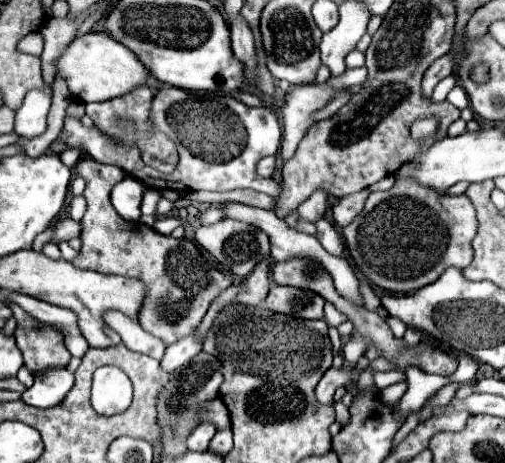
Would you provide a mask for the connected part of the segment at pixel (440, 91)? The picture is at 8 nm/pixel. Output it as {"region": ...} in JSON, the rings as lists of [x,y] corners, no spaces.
{"region":[[[455,75],[445,77],[445,79],[435,87],[435,91],[433,91],[433,95],[431,95],[431,101],[435,101],[435,103],[445,101],[445,99],[447,99],[447,93],[453,89],[455,83],[457,83],[457,81],[455,81]]]}

